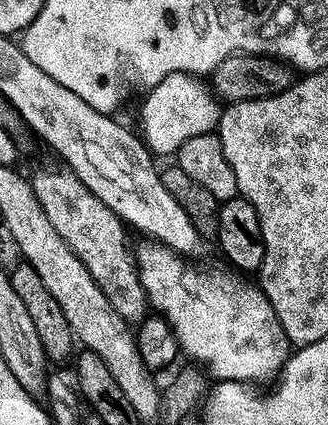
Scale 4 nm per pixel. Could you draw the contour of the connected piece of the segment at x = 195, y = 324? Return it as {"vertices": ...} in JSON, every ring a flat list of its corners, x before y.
{"vertices":[[142,240,136,246,137,266,140,284,146,293,149,309,155,315,166,319,178,342,178,349,187,354,191,363,205,368,215,379,223,382,244,382,262,384,265,378,273,379,286,364,292,353,290,341,278,323,272,304,266,299,266,293,257,285,249,286,246,282,237,282,230,274,213,274,210,270,189,270,187,259,170,250,161,242]]}

